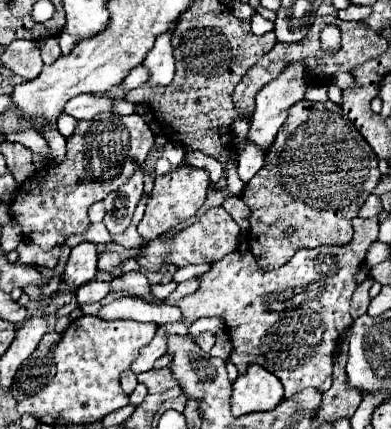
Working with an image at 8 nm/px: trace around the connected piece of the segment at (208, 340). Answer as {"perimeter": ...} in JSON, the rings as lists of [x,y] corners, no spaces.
{"perimeter":[[[204,332],[204,334],[198,334],[198,336],[194,336],[192,338],[204,352],[210,352],[210,348],[214,346],[214,342],[216,342],[216,336],[212,334],[212,332]]]}

